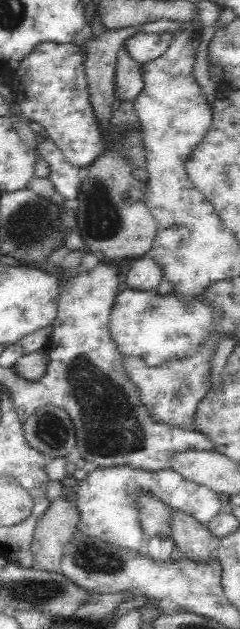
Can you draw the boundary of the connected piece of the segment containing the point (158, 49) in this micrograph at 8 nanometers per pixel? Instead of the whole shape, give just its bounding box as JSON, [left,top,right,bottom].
[124,32,174,66]

